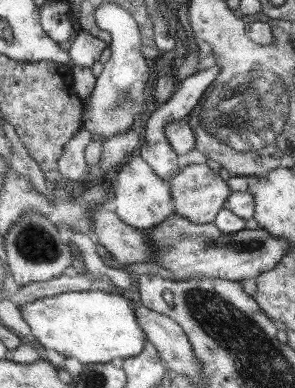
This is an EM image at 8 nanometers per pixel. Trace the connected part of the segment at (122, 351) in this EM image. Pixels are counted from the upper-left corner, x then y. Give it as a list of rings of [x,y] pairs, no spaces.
[[[93,288],[83,292],[64,292],[55,296],[40,298],[29,304],[18,306],[23,322],[29,326],[32,343],[38,349],[55,350],[67,358],[76,358],[82,365],[105,364],[113,358],[129,358],[142,352],[145,336],[137,326],[133,306],[121,294],[106,293]]]

